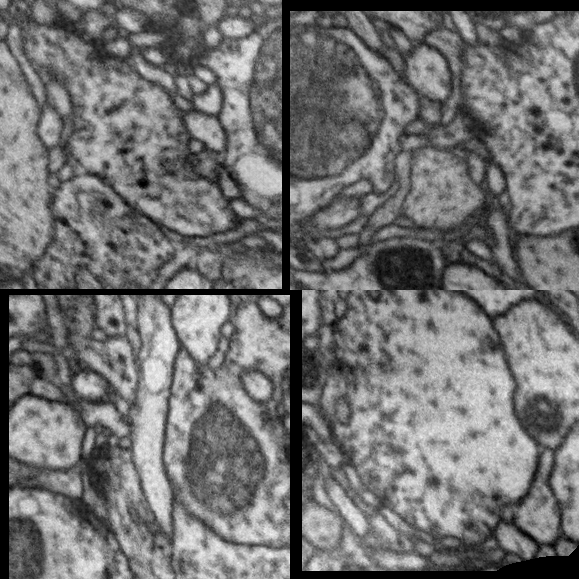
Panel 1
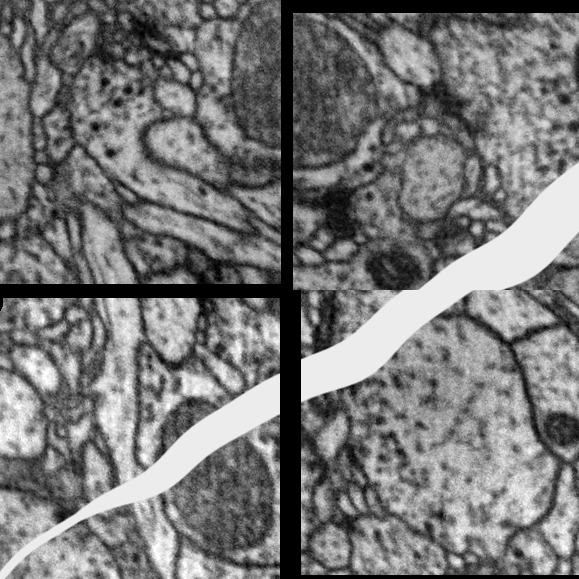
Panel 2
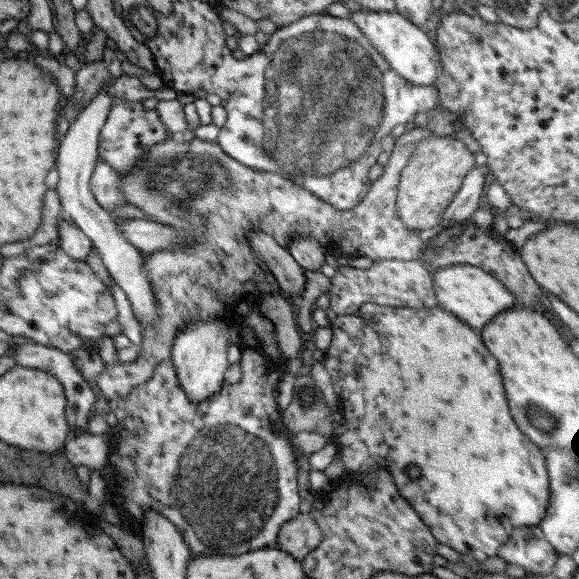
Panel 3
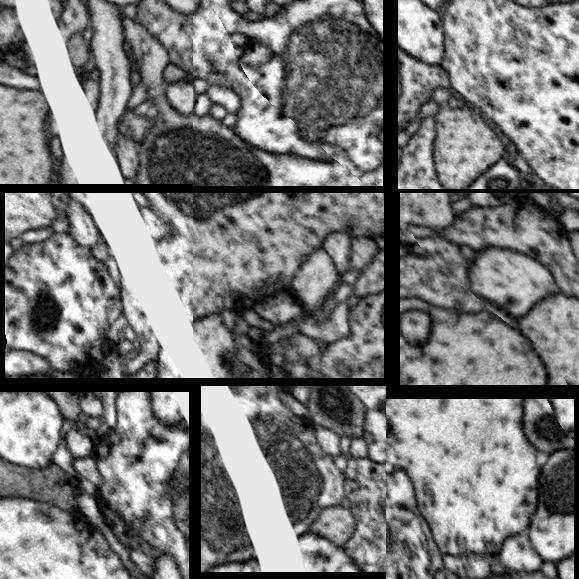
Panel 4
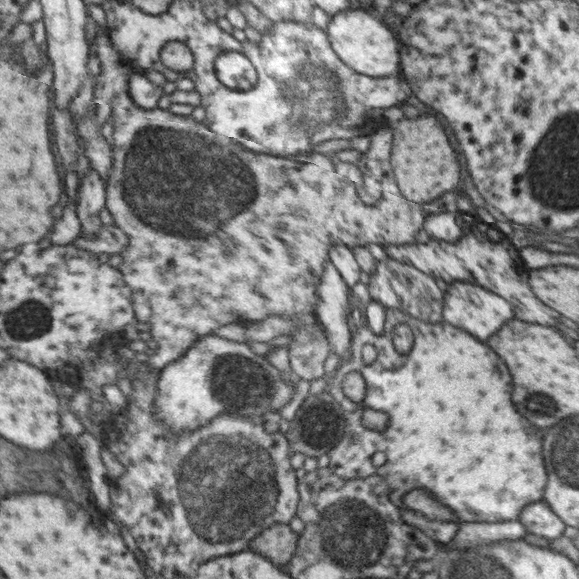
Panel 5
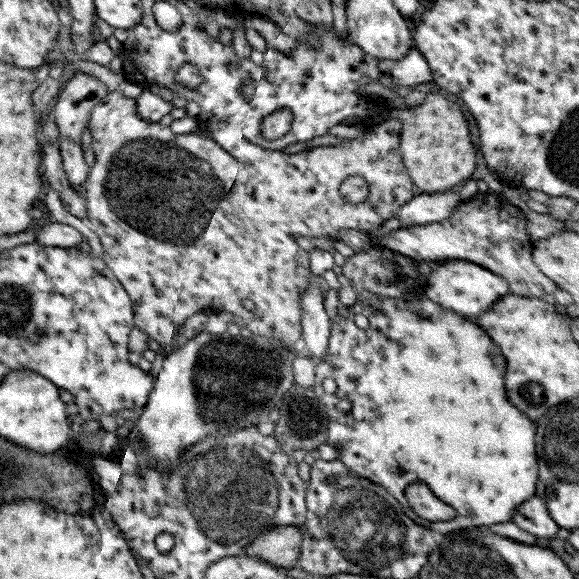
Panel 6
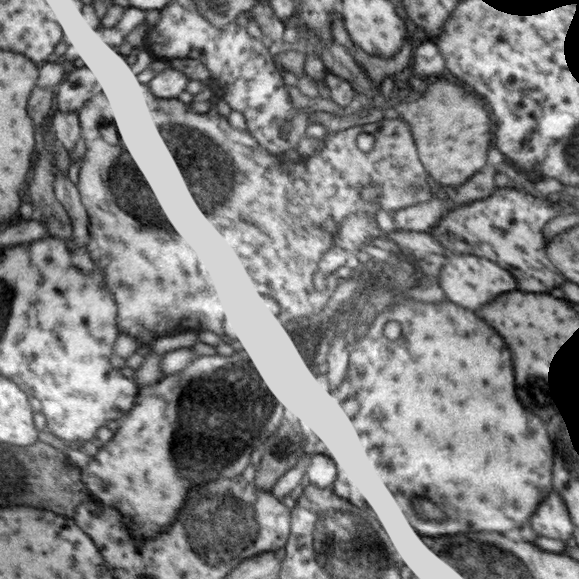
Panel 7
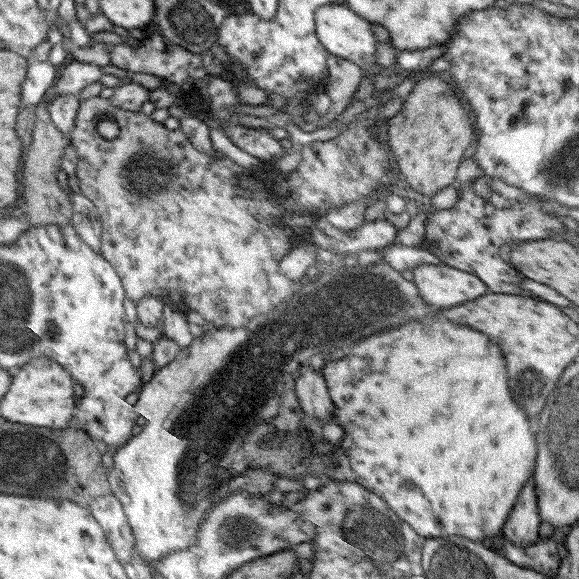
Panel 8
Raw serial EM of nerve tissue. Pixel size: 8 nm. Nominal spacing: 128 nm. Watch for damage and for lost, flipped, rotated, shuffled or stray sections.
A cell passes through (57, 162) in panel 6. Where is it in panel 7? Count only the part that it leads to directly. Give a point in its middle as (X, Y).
(69, 194)

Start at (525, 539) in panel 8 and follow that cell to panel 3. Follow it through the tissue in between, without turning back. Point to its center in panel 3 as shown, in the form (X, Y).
(530, 548)

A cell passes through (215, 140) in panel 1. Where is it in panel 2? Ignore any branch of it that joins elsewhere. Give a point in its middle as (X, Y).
(179, 98)

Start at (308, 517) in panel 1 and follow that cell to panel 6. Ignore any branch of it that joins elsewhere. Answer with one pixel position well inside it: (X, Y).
(281, 547)

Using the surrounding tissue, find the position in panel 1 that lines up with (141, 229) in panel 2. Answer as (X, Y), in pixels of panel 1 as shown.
(162, 255)

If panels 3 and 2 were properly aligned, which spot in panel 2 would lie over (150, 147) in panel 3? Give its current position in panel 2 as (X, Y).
(124, 118)

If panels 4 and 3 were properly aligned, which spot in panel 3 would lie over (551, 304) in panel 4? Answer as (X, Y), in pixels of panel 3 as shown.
(504, 316)

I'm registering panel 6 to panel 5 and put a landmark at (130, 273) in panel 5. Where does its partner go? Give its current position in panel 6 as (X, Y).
(118, 276)

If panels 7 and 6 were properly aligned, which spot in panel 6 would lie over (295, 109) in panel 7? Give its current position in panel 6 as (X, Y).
(282, 110)

